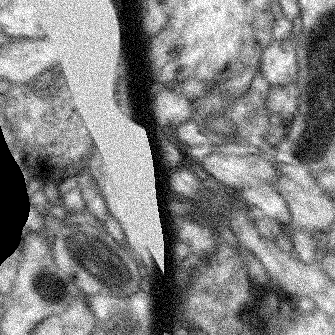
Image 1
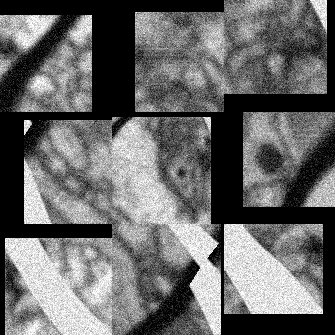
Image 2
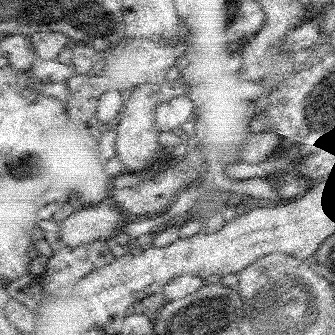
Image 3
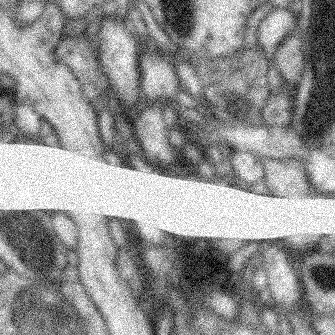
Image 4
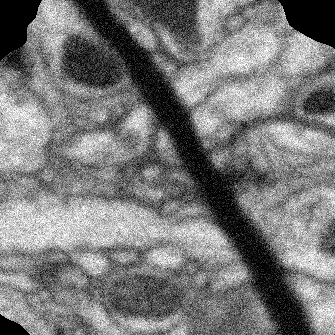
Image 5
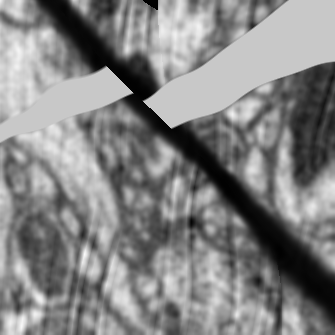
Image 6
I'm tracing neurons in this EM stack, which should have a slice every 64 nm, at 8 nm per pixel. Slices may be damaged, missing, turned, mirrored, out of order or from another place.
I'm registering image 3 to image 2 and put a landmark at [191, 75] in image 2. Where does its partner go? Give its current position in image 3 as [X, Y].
[136, 331]

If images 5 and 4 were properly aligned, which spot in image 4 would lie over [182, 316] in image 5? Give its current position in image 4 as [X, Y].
[33, 273]

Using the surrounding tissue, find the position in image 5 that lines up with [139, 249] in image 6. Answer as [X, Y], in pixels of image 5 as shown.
[184, 203]

